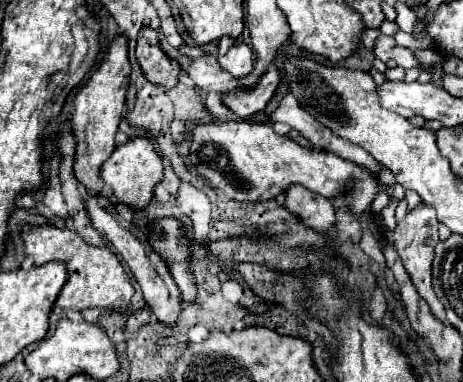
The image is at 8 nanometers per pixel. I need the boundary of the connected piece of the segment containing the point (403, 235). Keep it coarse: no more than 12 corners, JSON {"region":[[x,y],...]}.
{"region":[[411,210],[393,230],[395,250],[439,322],[445,308],[431,286],[439,242],[435,210]]}

